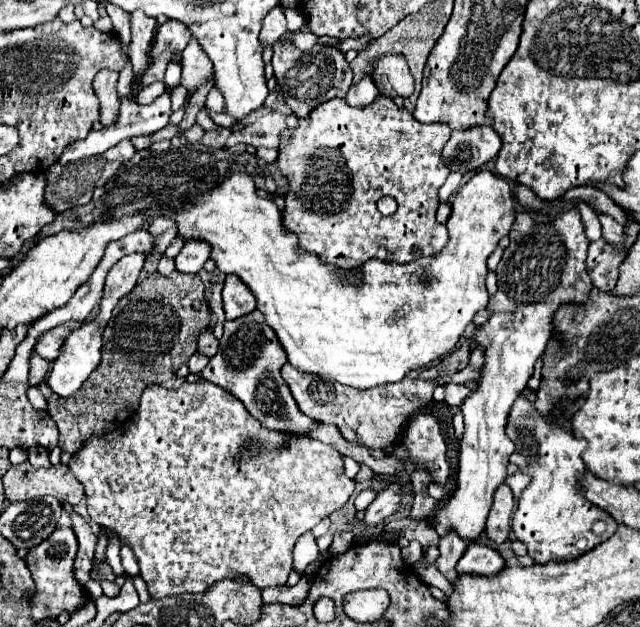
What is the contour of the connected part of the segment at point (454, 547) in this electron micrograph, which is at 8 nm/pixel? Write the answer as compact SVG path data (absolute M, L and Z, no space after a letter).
M455 531L451 533L447 533L447 535L443 535L441 539L439 539L439 551L441 551L441 555L439 555L439 559L437 559L437 567L439 567L439 571L449 579L449 581L455 581L455 577L457 577L457 571L455 571L455 565L457 565L457 561L459 561L459 557L463 555L463 551L467 549L467 541L465 539L461 539Z

